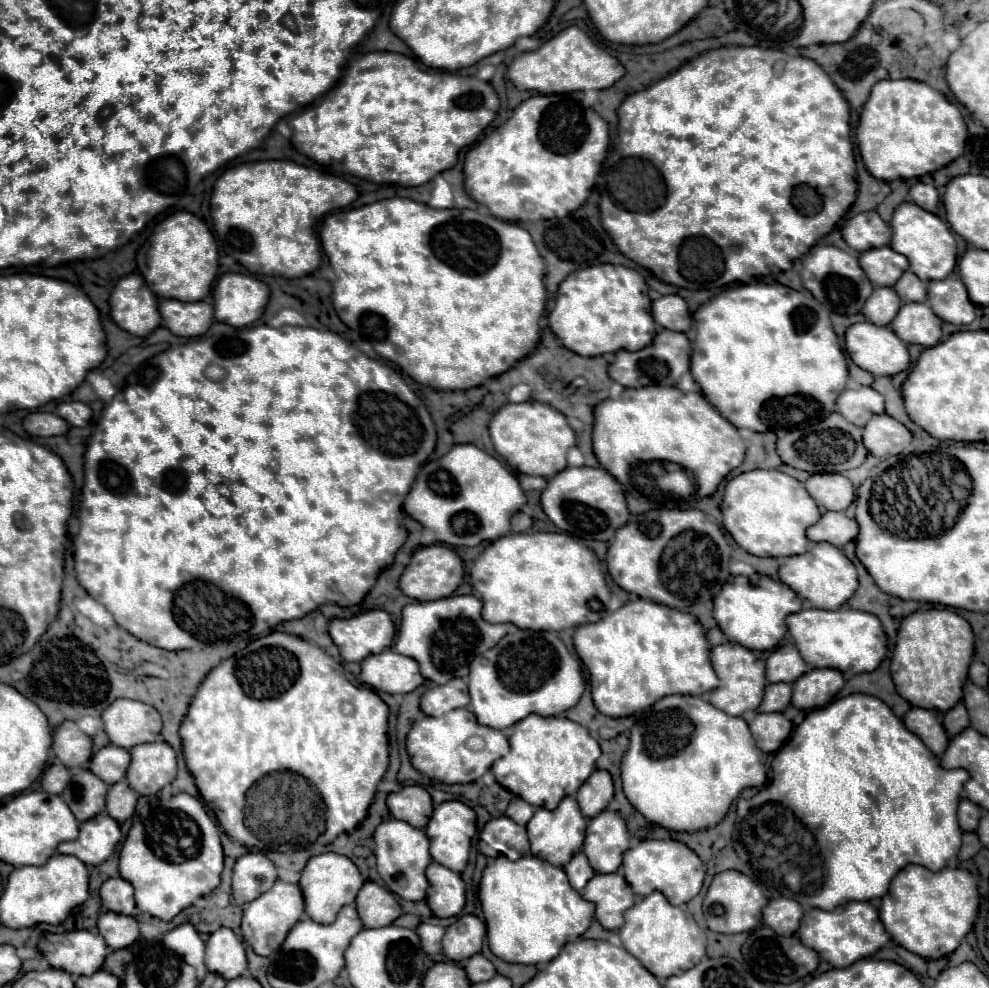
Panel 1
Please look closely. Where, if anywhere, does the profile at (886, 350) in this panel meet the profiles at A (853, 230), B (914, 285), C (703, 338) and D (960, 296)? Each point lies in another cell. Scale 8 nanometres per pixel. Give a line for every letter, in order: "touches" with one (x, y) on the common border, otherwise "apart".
A: apart
B: apart
C: touches (845, 351)
D: apart

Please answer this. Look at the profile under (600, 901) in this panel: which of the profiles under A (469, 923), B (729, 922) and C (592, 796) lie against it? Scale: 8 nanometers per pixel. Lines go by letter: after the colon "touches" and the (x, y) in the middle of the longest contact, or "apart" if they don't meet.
A: apart
B: apart
C: apart

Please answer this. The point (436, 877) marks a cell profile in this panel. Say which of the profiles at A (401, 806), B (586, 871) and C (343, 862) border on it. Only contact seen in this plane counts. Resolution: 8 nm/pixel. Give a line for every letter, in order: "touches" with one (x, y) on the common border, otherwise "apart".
A: apart
B: apart
C: apart

